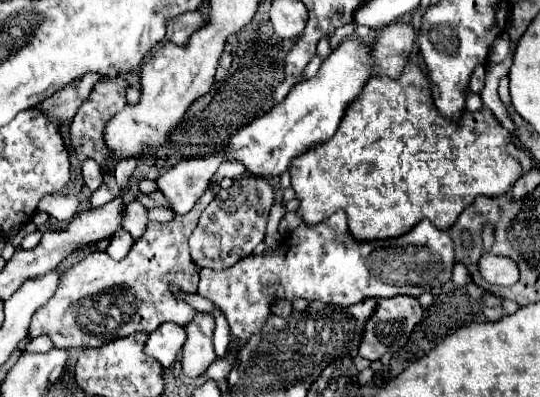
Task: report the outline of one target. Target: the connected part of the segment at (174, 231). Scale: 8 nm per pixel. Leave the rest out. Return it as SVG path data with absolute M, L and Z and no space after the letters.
M207 189L189 213L175 215L167 223L149 221L143 237L135 241L129 255L121 261L113 261L105 251L95 251L69 267L55 295L33 315L29 335L17 347L23 351L27 343L39 335L49 335L59 349L101 347L135 331L151 333L167 321L187 325L195 315L195 309L181 299L175 299L169 285L175 283L189 293L197 291L200 278L195 263L191 261L187 239L213 197L215 195Z

